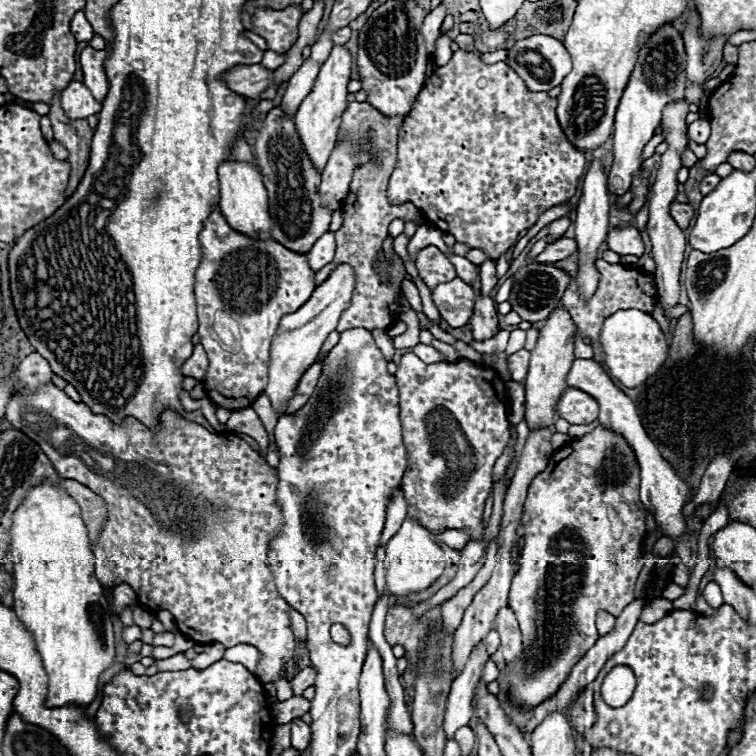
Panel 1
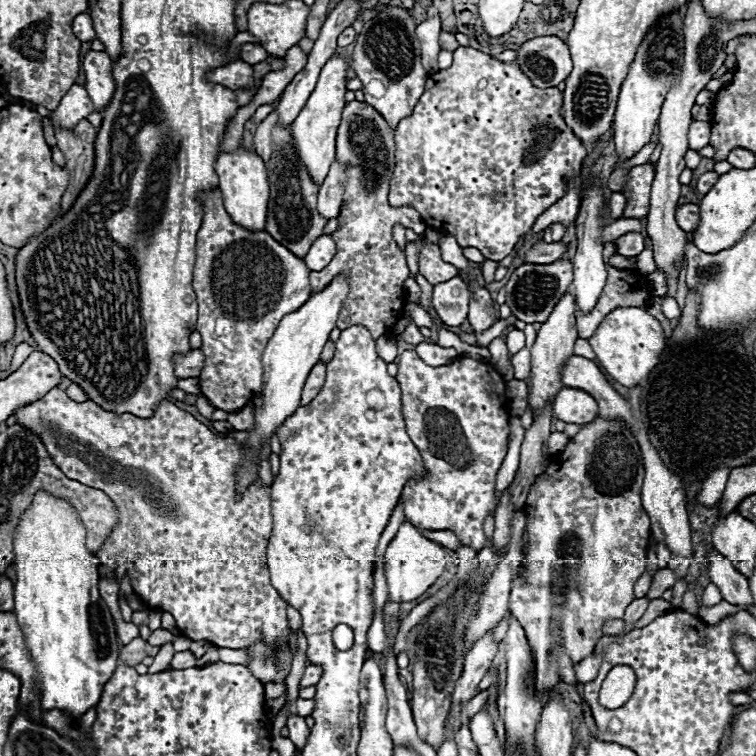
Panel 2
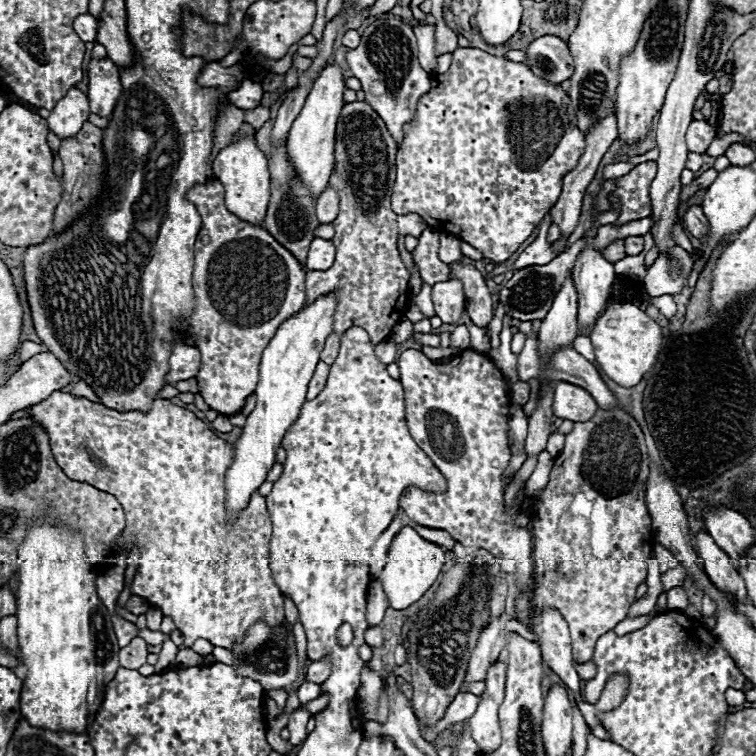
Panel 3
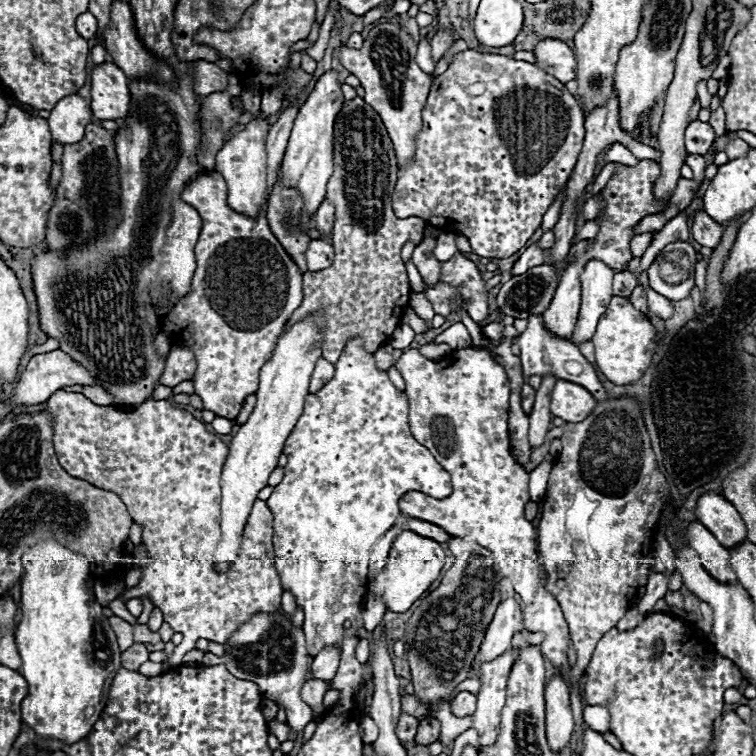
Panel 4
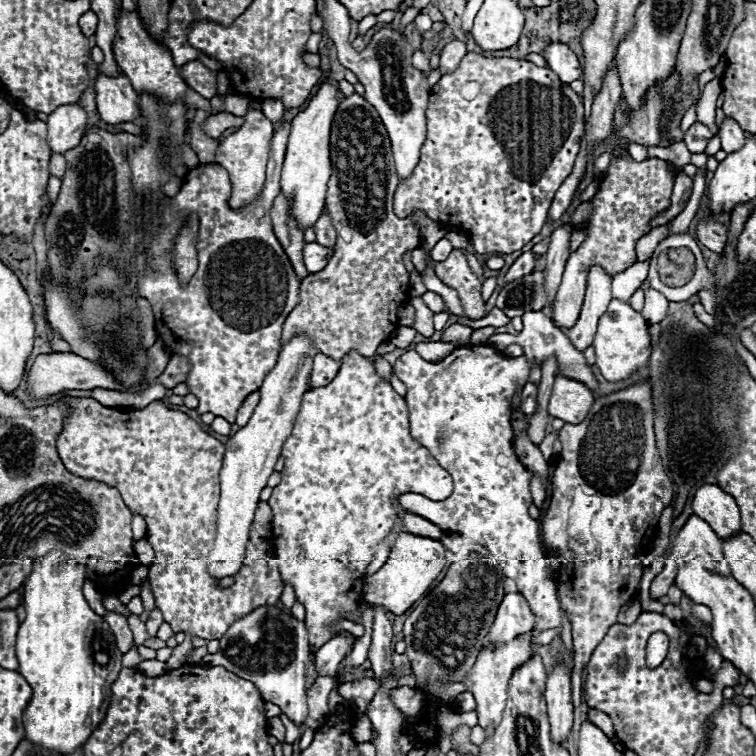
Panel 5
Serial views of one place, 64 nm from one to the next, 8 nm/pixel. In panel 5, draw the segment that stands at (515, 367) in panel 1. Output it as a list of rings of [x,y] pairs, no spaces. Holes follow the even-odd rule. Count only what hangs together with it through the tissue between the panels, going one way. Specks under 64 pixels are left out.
[[[526,312],[526,316],[522,316],[522,320],[524,320],[524,330],[520,334],[516,334],[516,336],[508,333],[494,334],[488,339],[487,343],[499,350],[502,350],[503,347],[509,344],[520,344],[522,350],[524,350],[524,358],[528,360],[530,366],[532,364],[540,364],[542,366],[544,360],[548,360],[550,356],[554,356],[556,362],[558,362],[558,370],[560,370],[562,376],[578,380],[578,382],[586,384],[594,394],[598,394],[598,382],[596,382],[590,366],[586,364],[584,354],[572,346],[572,342],[566,338],[566,334],[560,328],[554,328],[552,320],[544,312]]]

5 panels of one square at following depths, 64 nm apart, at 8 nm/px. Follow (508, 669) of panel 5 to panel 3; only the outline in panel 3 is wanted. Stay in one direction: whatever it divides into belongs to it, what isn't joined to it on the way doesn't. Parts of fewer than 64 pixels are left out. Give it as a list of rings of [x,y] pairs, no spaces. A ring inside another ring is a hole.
[[[504,662],[492,664],[486,676],[486,690],[482,694],[482,702],[476,714],[468,720],[472,738],[480,746],[480,752],[484,754],[498,750],[502,742],[500,726],[498,726],[498,708],[504,696],[504,680],[506,680],[506,664]]]

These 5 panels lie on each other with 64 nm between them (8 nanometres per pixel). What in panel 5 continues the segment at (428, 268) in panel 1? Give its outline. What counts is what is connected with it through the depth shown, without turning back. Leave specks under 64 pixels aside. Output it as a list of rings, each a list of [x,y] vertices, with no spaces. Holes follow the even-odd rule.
[[[414,248],[412,250],[412,262],[414,262],[414,266],[416,266],[418,272],[424,272],[426,266],[430,264],[428,262],[428,252],[424,248]]]

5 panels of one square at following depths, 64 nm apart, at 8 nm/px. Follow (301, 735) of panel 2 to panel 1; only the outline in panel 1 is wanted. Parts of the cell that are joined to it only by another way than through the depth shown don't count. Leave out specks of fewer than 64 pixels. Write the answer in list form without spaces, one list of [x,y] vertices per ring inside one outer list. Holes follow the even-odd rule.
[[[300,718],[292,722],[292,748],[302,752],[310,744],[310,726],[304,724]]]

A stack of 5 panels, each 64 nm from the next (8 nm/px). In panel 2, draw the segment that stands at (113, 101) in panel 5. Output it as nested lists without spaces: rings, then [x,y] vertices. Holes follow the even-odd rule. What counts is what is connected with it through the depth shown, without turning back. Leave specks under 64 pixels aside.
[[[88,50],[82,60],[82,68],[86,72],[86,90],[94,100],[96,110],[100,112],[112,100],[116,88],[112,78],[112,60],[106,52]]]

